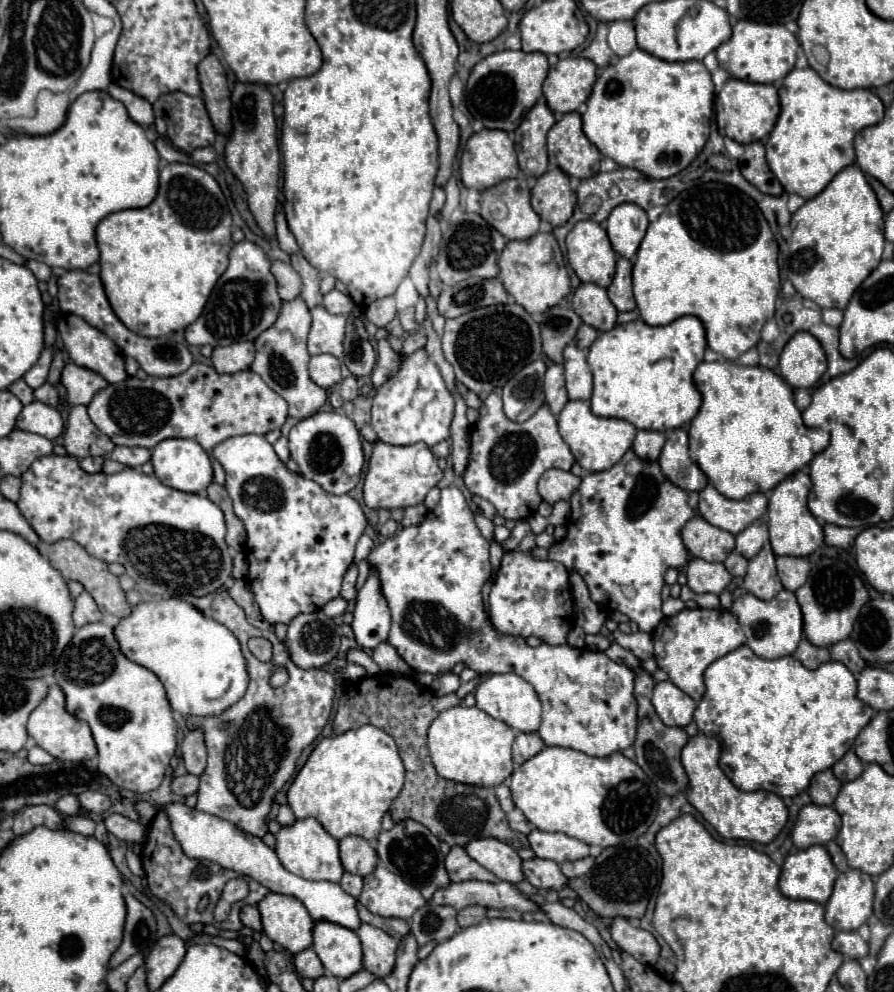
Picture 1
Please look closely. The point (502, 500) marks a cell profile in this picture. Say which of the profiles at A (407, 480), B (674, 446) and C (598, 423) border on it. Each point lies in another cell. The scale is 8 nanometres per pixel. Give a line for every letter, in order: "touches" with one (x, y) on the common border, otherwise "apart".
A: apart
B: apart
C: touches (564, 440)

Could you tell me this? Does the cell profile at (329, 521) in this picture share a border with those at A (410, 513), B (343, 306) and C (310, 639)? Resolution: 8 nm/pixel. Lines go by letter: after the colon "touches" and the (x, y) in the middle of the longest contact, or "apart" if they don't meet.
A: apart
B: apart
C: touches (302, 613)

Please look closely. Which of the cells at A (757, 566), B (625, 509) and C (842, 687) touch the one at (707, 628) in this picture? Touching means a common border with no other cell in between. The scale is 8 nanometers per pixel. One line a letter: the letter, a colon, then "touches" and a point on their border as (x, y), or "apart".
A: apart
B: touches (657, 625)
C: touches (712, 662)

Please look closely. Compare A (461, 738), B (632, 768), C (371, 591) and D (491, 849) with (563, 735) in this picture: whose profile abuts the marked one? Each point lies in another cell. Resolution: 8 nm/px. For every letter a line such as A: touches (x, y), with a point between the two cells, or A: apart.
A: apart
B: touches (584, 752)
C: touches (385, 598)
D: apart

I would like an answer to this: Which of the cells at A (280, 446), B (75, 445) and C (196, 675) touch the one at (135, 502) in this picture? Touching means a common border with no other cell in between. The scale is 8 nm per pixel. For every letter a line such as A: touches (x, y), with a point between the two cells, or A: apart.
A: apart
B: touches (73, 455)
C: touches (157, 597)

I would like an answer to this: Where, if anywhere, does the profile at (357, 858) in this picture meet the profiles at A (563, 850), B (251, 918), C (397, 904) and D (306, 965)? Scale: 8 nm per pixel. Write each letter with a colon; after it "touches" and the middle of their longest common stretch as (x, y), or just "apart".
A: apart
B: apart
C: touches (372, 870)
D: apart

